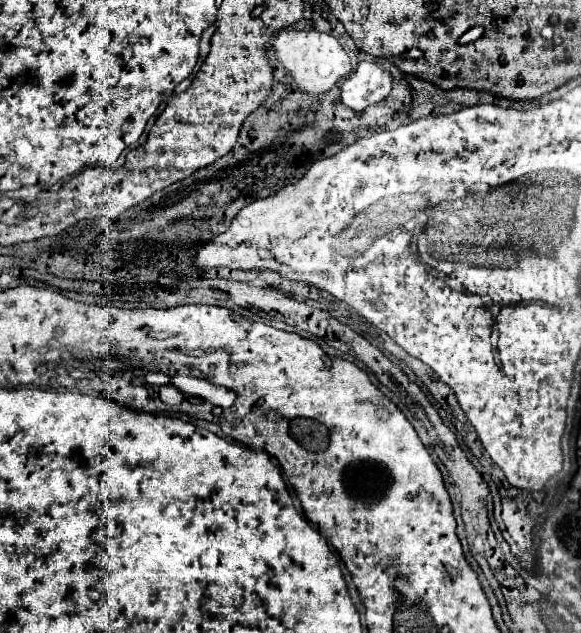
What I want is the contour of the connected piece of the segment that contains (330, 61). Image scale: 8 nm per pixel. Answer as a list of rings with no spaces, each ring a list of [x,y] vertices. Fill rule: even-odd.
[[[281,30],[273,38],[273,48],[277,52],[277,58],[287,68],[287,72],[293,76],[299,90],[321,96],[327,90],[331,90],[339,80],[349,76],[353,72],[351,60],[339,40],[327,32],[317,30]]]

